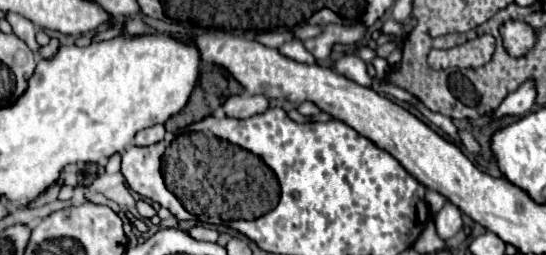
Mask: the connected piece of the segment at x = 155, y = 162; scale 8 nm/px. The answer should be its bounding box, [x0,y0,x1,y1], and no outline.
[122,135,196,220]

